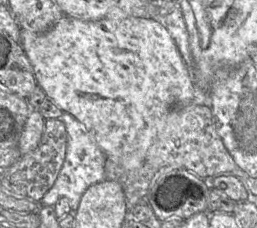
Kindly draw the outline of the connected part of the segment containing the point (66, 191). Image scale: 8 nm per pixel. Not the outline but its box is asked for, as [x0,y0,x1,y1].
[40,112,106,212]

